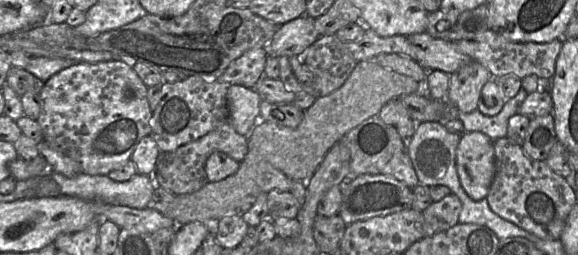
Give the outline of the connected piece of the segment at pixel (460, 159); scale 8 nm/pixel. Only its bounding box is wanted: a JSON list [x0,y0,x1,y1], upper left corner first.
[456,132,496,201]

